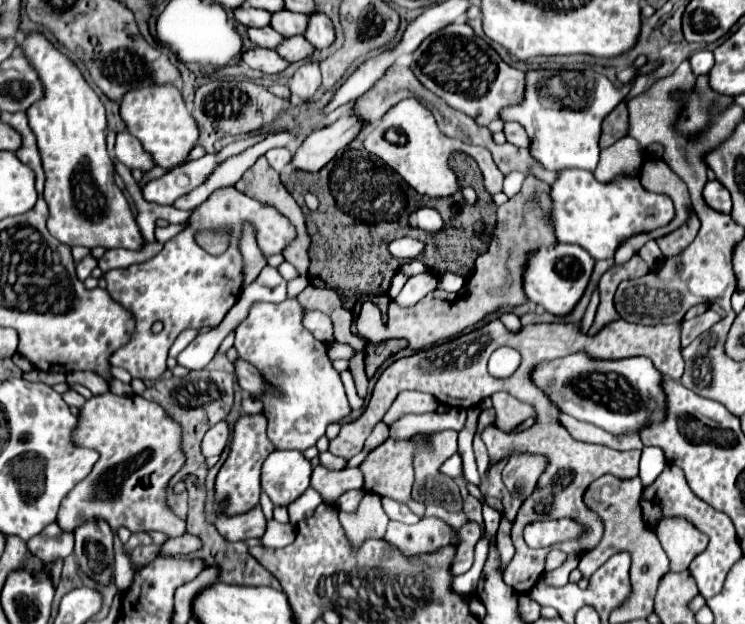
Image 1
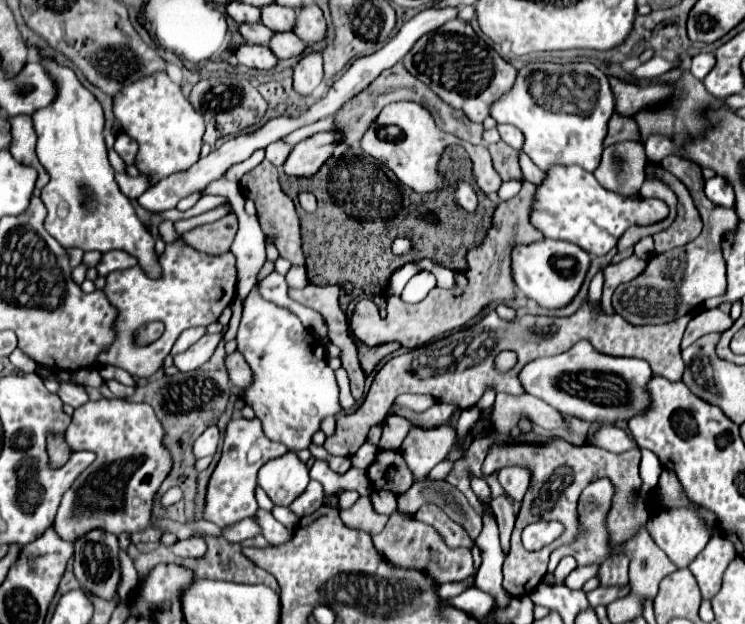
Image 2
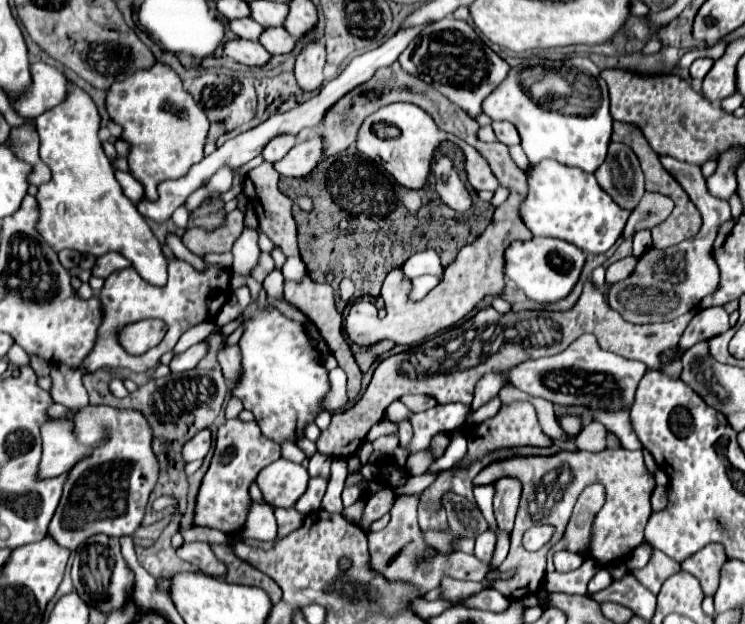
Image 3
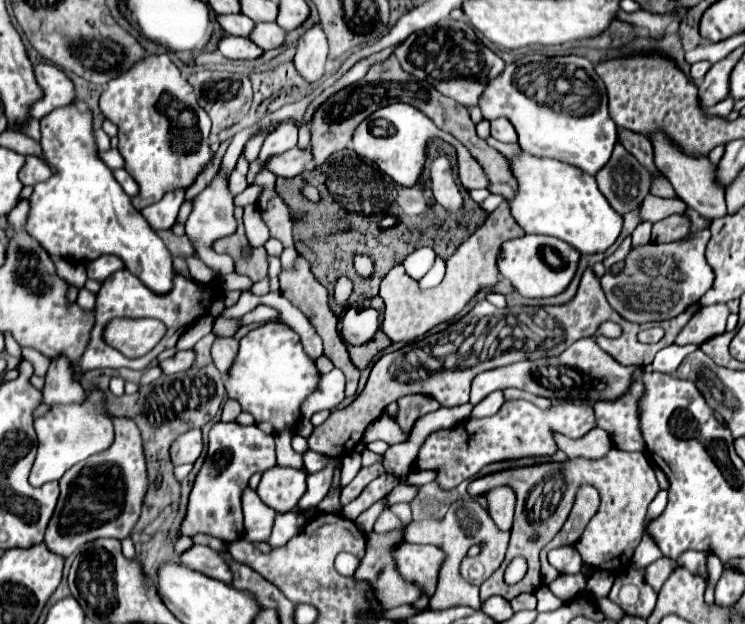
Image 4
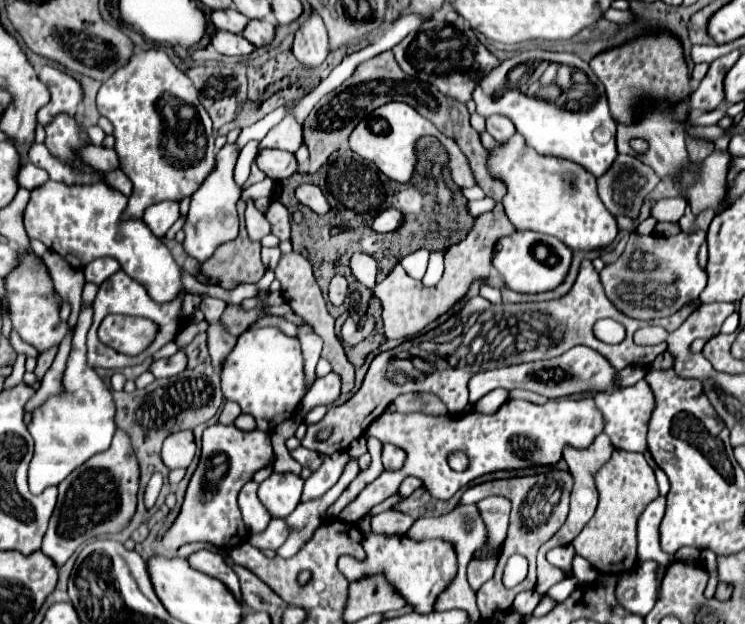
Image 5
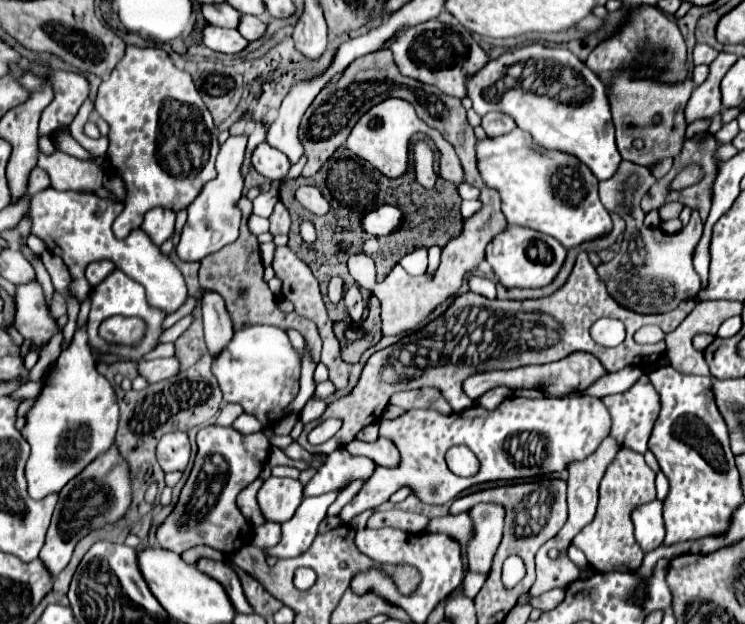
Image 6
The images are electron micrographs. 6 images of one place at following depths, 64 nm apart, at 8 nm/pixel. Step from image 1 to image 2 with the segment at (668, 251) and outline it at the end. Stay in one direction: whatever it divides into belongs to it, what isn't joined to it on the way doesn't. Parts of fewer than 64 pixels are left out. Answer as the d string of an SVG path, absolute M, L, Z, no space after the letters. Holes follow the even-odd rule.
M662 174L662 180L666 180L672 186L672 190L678 194L678 220L668 230L654 234L654 244L656 244L658 254L664 254L672 248L692 242L702 230L700 214L692 202L688 190L684 188L684 184L678 182L672 174Z

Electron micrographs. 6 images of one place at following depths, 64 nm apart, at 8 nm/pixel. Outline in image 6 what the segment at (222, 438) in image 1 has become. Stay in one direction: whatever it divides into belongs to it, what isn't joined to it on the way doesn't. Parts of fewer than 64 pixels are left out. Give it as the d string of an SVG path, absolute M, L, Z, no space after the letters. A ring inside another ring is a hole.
M170 432L164 434L162 440L158 442L158 462L164 472L174 472L174 470L184 470L190 460L190 440L186 432Z

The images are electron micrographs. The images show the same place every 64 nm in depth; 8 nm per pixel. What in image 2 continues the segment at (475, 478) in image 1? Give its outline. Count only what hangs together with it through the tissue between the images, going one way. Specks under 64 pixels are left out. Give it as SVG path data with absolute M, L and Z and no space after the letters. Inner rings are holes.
M470 476L470 484L472 484L474 494L476 494L480 500L484 500L486 504L490 504L490 488L488 488L488 484L486 484L482 478L478 478L478 476Z

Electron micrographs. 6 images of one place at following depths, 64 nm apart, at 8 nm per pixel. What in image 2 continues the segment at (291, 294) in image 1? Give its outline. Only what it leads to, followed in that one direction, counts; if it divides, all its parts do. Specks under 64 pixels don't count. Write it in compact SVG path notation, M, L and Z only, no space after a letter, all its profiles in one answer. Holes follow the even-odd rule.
M292 265L288 271L286 280L288 280L288 286L290 286L290 288L304 288L304 286L308 284L305 267Z

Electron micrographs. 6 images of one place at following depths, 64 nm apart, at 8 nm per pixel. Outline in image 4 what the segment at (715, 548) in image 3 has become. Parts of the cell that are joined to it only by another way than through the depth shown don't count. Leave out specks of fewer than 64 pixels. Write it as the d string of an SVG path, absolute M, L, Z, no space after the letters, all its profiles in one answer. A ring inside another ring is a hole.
M684 552L679 556L677 563L708 582L708 566L706 566L708 556L712 556L712 552Z

